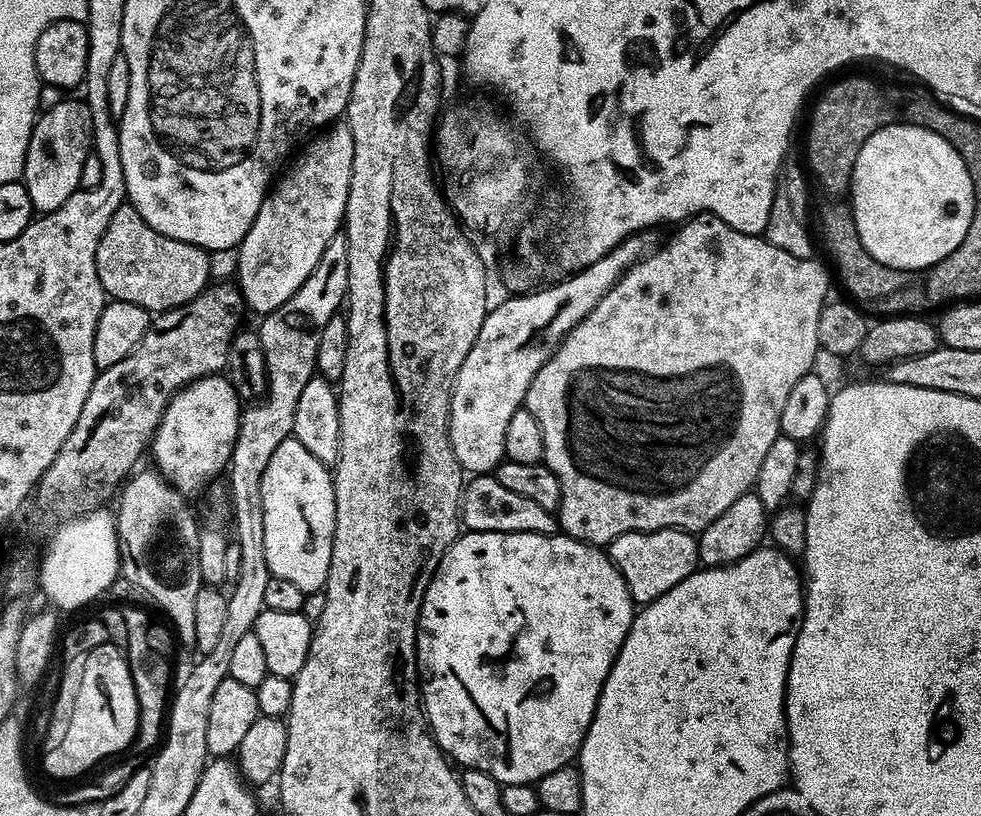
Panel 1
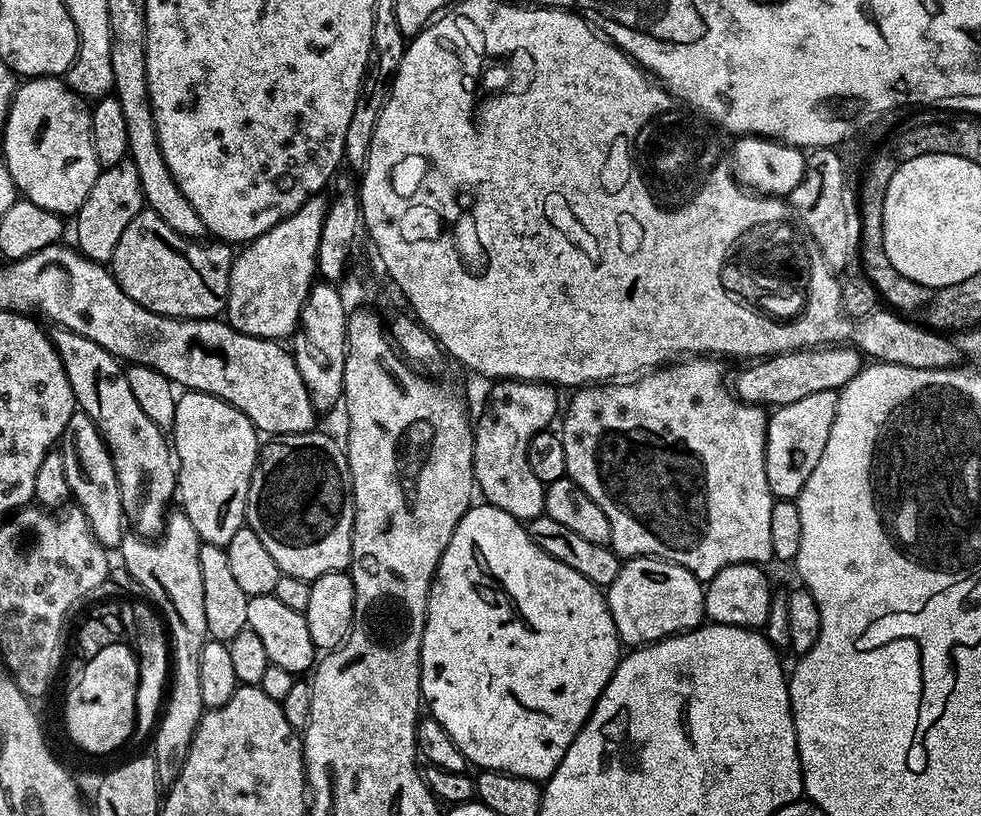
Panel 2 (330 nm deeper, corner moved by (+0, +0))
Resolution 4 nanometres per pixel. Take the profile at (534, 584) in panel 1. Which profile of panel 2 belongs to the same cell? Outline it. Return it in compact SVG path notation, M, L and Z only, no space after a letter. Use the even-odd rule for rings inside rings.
M480 502L469 507L460 519L442 558L432 577L432 588L428 591L428 621L424 624L424 637L420 651L420 694L430 711L431 719L446 726L446 734L454 738L458 750L462 750L469 765L477 764L477 769L489 772L508 772L512 776L530 778L537 782L547 782L558 770L566 750L588 721L602 690L610 682L614 670L622 659L620 636L614 626L614 618L608 609L605 593L590 582L578 570L570 570L566 562L558 562L546 550L539 548L530 538L527 527L515 520L506 510L498 510L492 504Z

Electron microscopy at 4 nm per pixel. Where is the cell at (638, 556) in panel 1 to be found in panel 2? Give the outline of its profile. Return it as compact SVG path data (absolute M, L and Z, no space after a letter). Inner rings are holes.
M633 556L625 559L618 570L618 578L614 578L614 582L606 589L608 609L614 618L614 626L620 636L621 645L654 644L657 640L664 640L667 636L674 636L678 632L699 628L706 620L704 589L705 585L693 572L669 560L660 560L657 556Z

